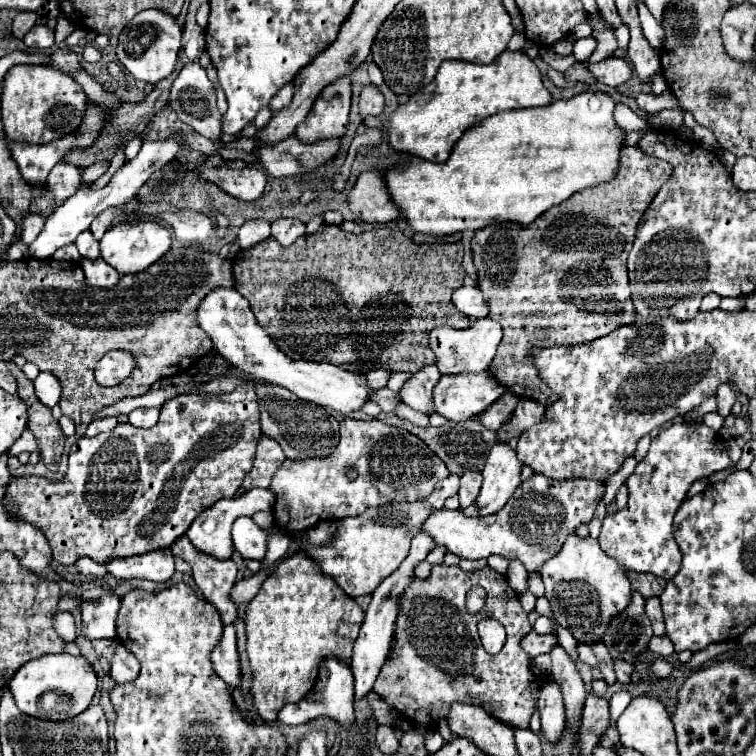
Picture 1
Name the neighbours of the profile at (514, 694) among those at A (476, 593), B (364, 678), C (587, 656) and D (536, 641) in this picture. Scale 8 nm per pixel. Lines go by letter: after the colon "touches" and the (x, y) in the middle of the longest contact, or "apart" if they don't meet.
A: touches (483, 604)
B: touches (399, 608)
C: apart
D: touches (521, 644)

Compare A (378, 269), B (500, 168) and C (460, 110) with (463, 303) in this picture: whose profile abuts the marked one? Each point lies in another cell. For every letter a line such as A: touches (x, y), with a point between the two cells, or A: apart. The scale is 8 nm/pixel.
A: touches (453, 302)
B: apart
C: apart

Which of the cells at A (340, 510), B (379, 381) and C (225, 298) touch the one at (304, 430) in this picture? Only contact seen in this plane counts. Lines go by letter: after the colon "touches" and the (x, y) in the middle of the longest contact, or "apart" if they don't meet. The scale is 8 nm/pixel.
A: touches (320, 456)
B: apart
C: touches (299, 397)

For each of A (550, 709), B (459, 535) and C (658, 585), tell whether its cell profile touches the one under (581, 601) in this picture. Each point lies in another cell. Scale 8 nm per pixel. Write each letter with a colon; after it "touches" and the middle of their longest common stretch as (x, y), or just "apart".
A: apart
B: touches (557, 554)
C: touches (629, 581)

